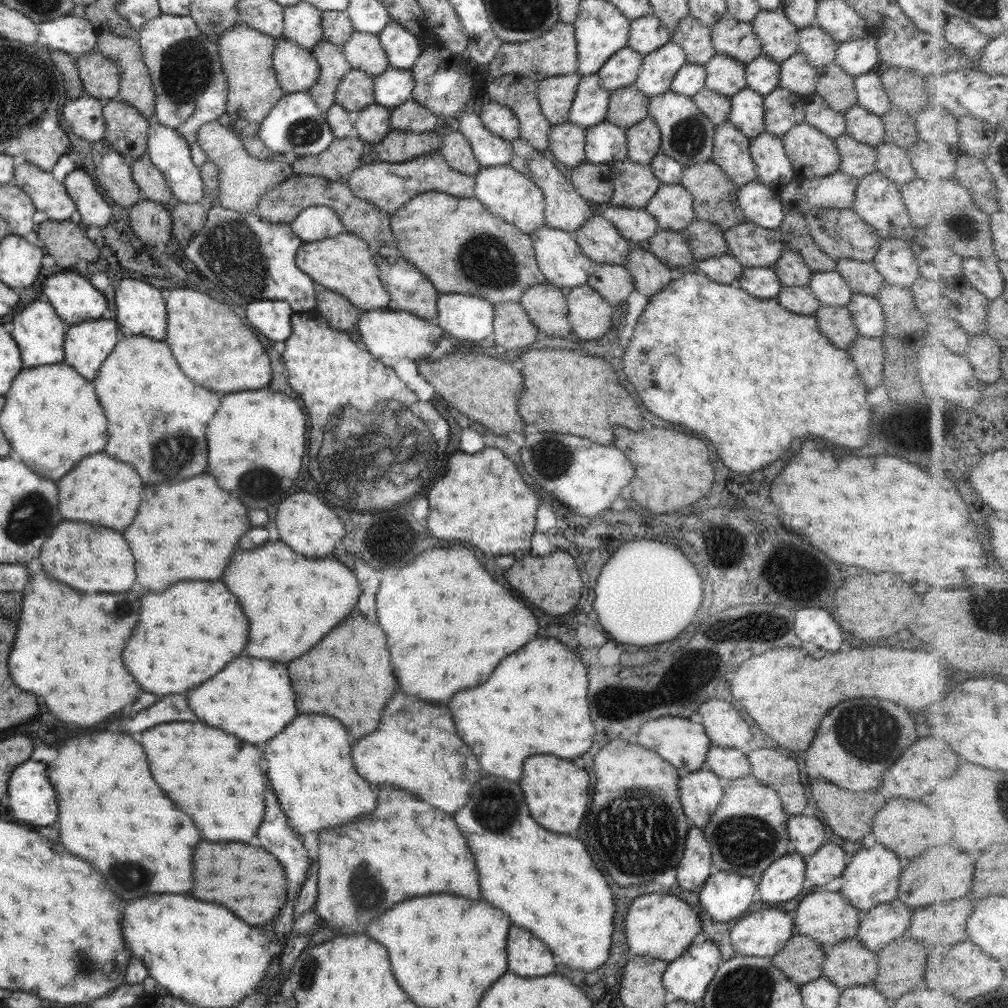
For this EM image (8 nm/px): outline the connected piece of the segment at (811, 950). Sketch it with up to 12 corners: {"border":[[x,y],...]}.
{"border":[[791,936],[770,963],[800,986],[821,976],[826,949]]}

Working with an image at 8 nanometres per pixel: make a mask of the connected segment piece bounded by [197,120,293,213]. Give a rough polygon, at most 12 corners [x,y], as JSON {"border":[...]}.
{"border":[[215,121],[197,144],[217,166],[217,204],[255,212],[293,174],[290,157],[258,161]]}

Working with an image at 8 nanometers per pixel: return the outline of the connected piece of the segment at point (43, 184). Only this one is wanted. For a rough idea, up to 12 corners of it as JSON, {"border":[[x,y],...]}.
{"border":[[27,161],[12,182],[49,220],[76,210],[63,183]]}

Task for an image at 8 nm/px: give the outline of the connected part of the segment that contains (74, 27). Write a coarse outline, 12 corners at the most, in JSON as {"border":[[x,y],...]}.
{"border":[[72,14],[47,22],[49,50],[74,58],[96,48],[97,30]]}

